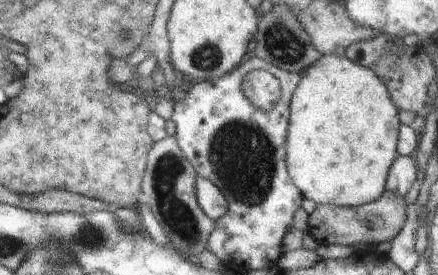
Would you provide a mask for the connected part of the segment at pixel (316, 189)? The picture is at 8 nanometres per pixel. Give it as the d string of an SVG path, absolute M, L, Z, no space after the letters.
M321 55L316 63L301 72L291 100L287 158L288 171L301 194L318 205L340 207L359 207L379 199L386 190L391 164L398 158L395 152L399 130L397 111L384 81L372 69L347 56Z

